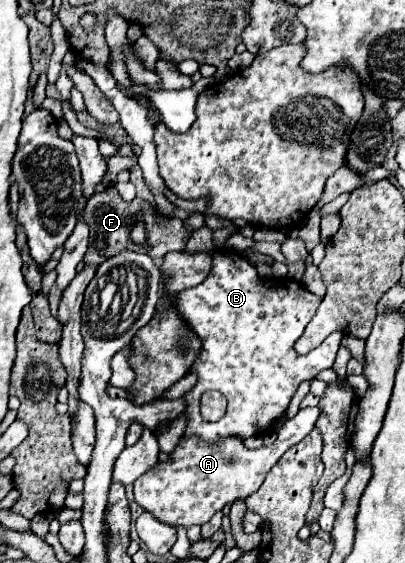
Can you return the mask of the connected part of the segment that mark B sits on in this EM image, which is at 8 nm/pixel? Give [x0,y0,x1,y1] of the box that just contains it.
[172,250,344,444]

